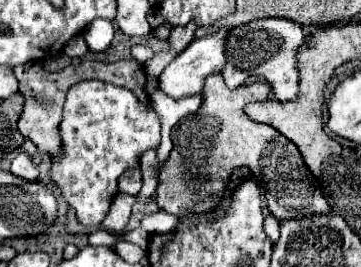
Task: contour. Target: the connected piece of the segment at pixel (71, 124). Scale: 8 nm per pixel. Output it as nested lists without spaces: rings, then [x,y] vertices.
[[[87,80],[67,92],[61,138],[63,156],[51,164],[51,176],[75,210],[77,220],[83,226],[99,226],[117,194],[117,178],[137,164],[139,154],[159,146],[161,124],[151,100],[141,106],[127,88]]]

